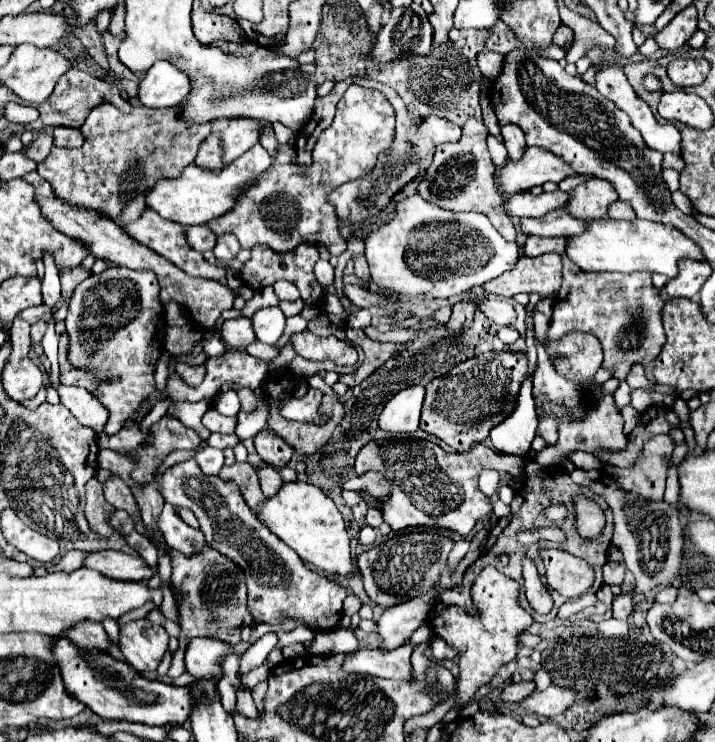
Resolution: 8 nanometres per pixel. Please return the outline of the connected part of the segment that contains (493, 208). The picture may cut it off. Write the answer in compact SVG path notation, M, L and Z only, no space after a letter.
M469 119L463 127L463 137L457 143L445 143L439 147L433 165L427 169L423 179L419 181L417 195L421 195L427 203L433 203L441 209L449 211L479 211L489 217L489 221L497 227L497 231L507 239L513 241L515 225L513 221L499 211L499 205L503 201L501 191L497 191L493 183L495 165L491 163L491 157L487 153L487 139L489 131L481 121Z

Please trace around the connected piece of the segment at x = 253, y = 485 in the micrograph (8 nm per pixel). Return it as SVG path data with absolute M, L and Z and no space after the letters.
M235 463L231 467L223 467L219 471L219 477L225 479L225 481L235 481L239 485L245 501L249 503L249 507L257 509L265 501L261 487L259 487L257 471L249 463Z

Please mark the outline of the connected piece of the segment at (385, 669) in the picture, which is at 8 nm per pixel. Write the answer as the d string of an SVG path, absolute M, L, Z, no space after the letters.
M421 625L409 639L407 645L401 645L395 651L381 651L381 649L361 649L347 653L343 659L345 673L361 673L385 679L411 679L411 663L409 657L417 643L413 639L429 639L431 629Z

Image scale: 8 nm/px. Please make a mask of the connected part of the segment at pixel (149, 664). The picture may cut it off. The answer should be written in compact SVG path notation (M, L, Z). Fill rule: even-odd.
M137 619L119 629L119 649L125 661L139 673L155 671L167 649L169 635L149 619Z

